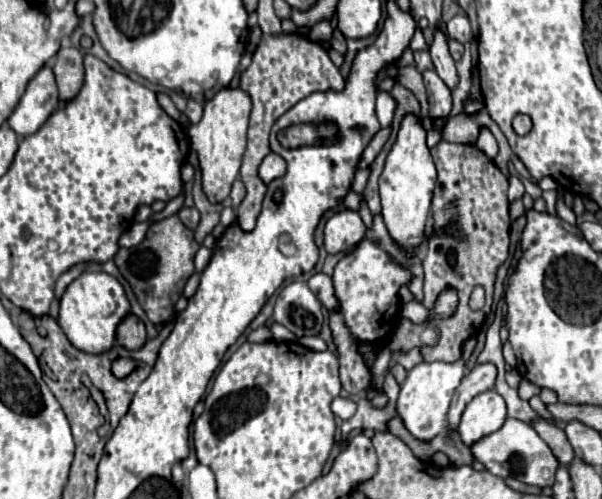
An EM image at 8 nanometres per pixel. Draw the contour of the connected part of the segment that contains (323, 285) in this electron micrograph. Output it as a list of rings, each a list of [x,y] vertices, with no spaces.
[[[316,273],[316,275],[310,277],[308,287],[314,291],[314,295],[322,301],[322,305],[324,305],[328,311],[338,311],[338,299],[336,299],[336,295],[334,295],[332,277],[328,277],[328,275],[324,275],[324,273]]]

